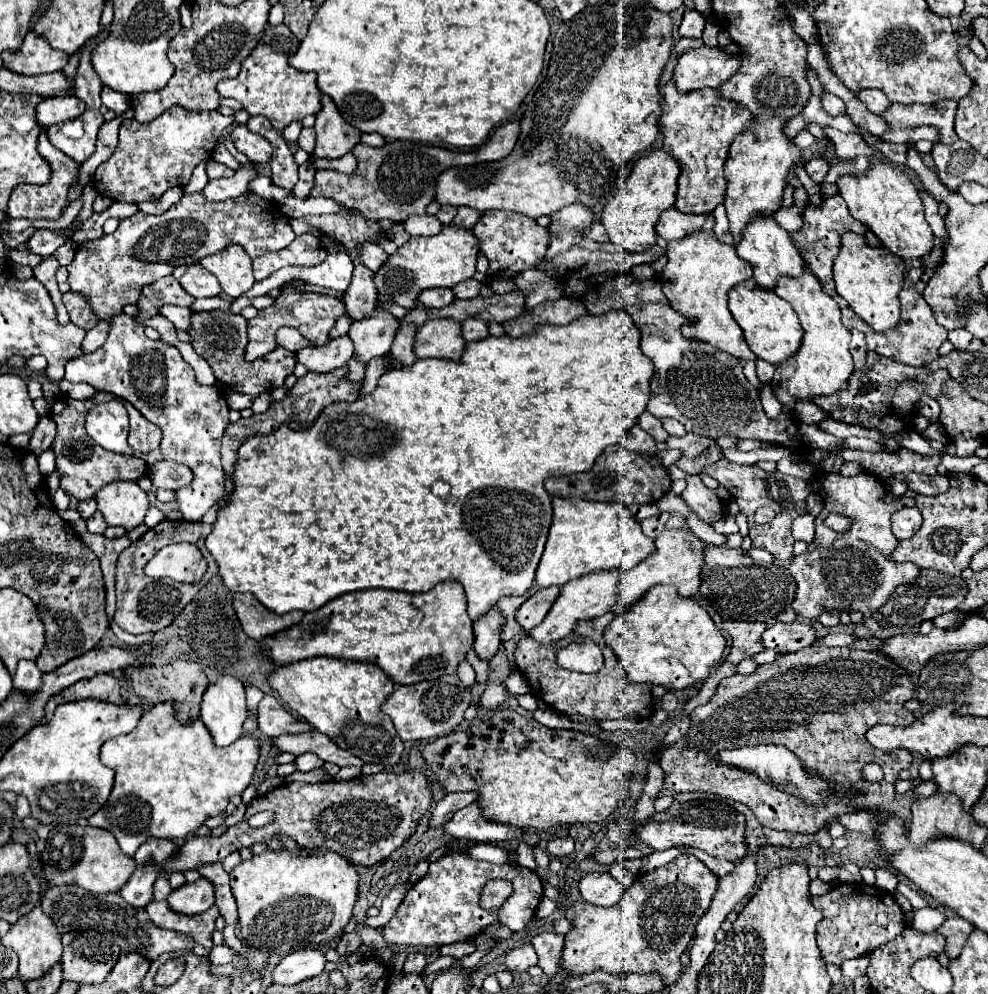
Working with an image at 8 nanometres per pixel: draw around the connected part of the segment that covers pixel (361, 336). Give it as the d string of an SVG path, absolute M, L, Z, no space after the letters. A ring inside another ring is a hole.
M375 307L373 315L355 321L349 329L349 337L355 343L355 357L367 363L373 357L385 355L393 343L397 325L397 317L383 307Z

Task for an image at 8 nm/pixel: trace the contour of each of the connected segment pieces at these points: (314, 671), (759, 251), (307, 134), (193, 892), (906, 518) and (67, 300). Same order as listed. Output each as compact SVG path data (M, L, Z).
M313 657L273 667L267 681L287 707L305 717L313 729L329 735L339 747L351 751L365 763L383 763L387 769L399 763L403 741L391 719L381 711L381 705L391 695L395 683L377 665Z
M769 215L769 219L755 219L753 223L749 223L749 227L745 227L745 235L741 235L741 241L737 243L735 249L741 259L751 263L755 281L763 289L773 289L777 279L783 275L801 277L801 273L803 273L803 259L801 259L797 247L793 247L791 235L777 225L773 215Z
M303 127L303 131L301 131L297 143L299 143L301 149L305 149L307 153L311 153L311 151L315 149L315 129L313 129L313 127L311 127L311 129Z
M199 877L195 883L185 883L183 887L171 891L167 901L177 913L199 915L215 903L215 887L209 879Z
M903 507L901 511L893 513L891 519L891 531L897 539L909 539L911 535L915 535L921 527L921 513L917 511L917 507Z
M67 291L63 293L63 303L69 311L69 317L75 325L79 325L81 329L89 331L89 327L93 327L93 323L97 323L97 315L93 315L93 309L89 307L89 301L83 295L77 295L75 291Z

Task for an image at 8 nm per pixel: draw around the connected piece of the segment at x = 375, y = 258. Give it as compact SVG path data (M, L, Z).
M365 245L363 253L361 253L361 261L365 265L369 265L371 271L379 271L379 267L383 267L385 259L389 259L389 255L379 245Z

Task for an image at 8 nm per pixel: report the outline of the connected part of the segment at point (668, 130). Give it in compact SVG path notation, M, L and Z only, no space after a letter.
M669 83L663 89L663 115L659 117L663 131L663 149L669 151L681 163L679 191L675 209L691 215L707 215L719 203L723 203L727 181L723 177L723 163L729 153L729 143L745 131L751 123L749 111L733 101L719 97L716 88L693 91L689 95L677 93L675 85Z

